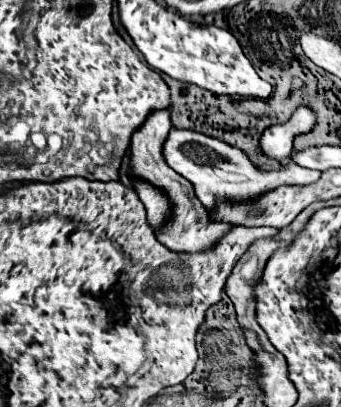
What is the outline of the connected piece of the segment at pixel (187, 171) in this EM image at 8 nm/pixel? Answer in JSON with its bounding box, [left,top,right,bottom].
[166,129,320,211]

